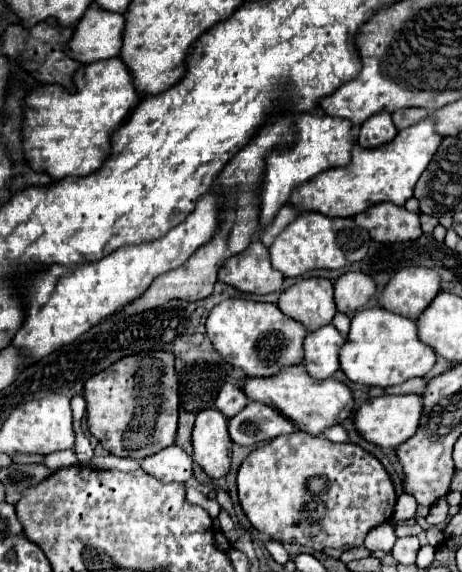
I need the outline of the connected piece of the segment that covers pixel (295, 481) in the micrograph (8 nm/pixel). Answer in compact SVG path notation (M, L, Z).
M292 431L276 437L252 451L238 469L238 499L254 529L280 543L296 543L314 551L328 547L348 549L364 545L370 529L392 519L396 505L394 483L384 465L360 445L332 443L324 437L314 437L306 431Z

